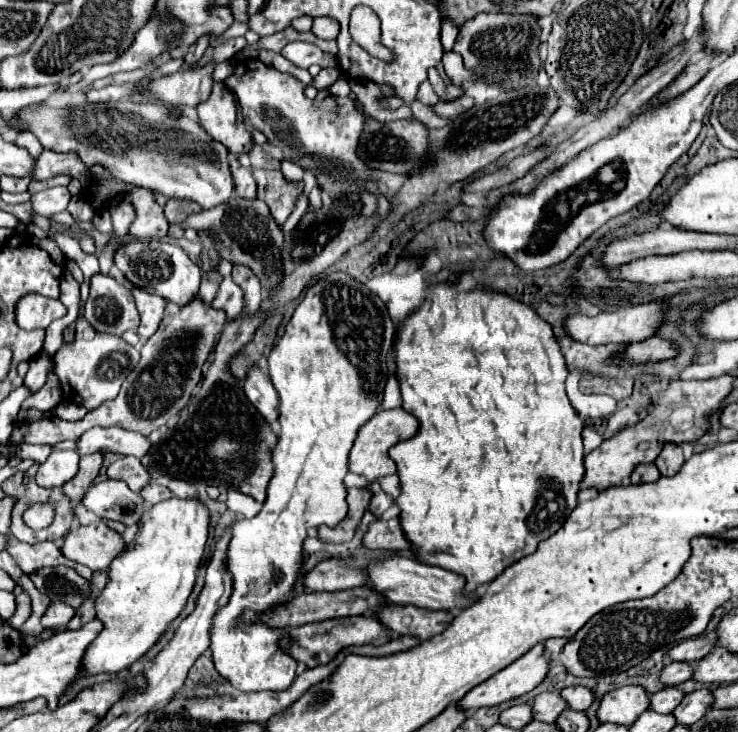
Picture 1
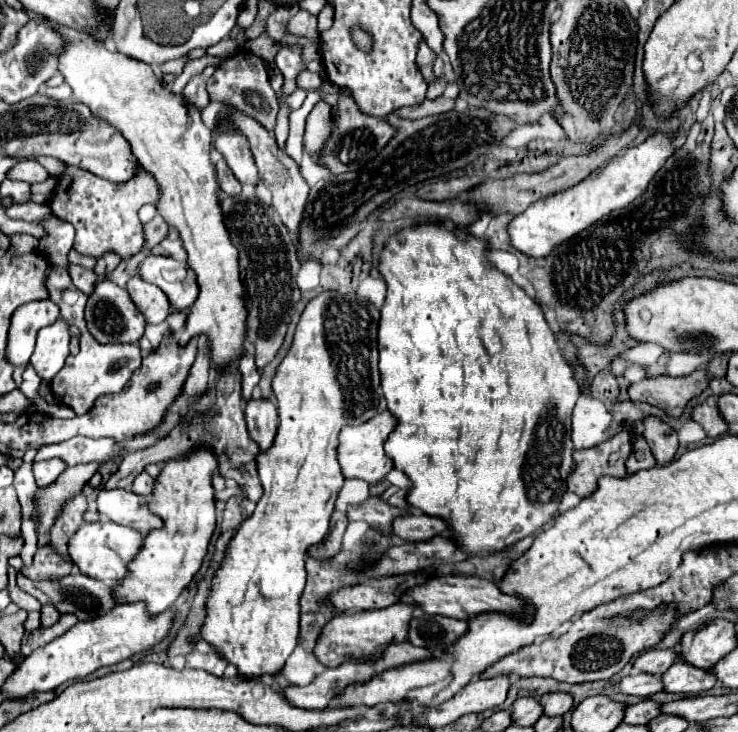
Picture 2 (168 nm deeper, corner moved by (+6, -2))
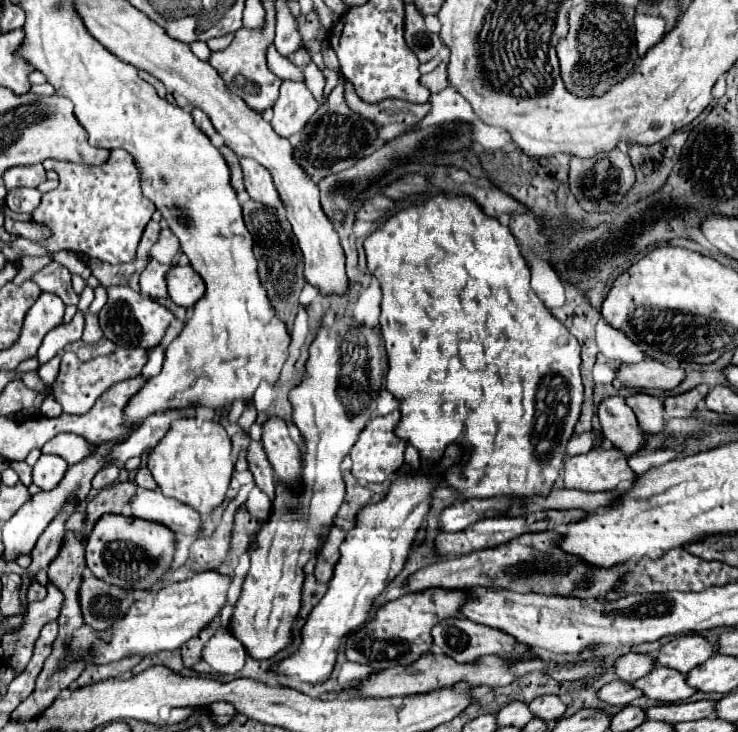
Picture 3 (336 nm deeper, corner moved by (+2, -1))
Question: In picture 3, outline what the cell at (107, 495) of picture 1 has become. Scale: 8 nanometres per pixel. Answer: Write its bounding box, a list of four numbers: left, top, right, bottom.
[130,488,200,534]

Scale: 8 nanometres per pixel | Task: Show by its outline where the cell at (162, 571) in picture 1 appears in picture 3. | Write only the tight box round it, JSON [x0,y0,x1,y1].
[148,418,234,516]

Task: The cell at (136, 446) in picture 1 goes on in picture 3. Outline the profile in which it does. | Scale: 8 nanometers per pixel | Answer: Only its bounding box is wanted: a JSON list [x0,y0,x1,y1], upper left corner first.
[42,434,94,464]

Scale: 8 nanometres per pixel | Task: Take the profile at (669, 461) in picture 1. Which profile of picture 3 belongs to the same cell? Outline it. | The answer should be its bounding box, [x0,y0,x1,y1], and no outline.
[626,394,666,434]

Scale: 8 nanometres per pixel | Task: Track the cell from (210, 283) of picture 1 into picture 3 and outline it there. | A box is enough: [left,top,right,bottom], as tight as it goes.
[142,346,164,378]

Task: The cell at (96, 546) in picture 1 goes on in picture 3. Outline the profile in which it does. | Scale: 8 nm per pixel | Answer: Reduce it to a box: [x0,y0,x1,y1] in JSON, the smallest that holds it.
[86,514,176,588]

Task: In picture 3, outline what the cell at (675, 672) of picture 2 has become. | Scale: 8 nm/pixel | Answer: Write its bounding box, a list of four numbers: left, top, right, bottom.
[634,668,698,702]

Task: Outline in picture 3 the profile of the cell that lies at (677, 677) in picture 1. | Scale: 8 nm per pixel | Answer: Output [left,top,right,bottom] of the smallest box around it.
[598,680,642,704]

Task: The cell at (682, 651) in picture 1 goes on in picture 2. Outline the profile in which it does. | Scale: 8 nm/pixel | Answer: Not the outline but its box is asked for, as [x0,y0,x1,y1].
[632,649,678,675]

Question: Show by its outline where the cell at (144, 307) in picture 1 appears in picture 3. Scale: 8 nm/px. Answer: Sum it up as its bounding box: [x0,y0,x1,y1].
[140,260,170,300]

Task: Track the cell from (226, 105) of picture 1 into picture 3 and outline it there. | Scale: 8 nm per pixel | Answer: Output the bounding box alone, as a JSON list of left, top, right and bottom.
[240,158,282,206]

